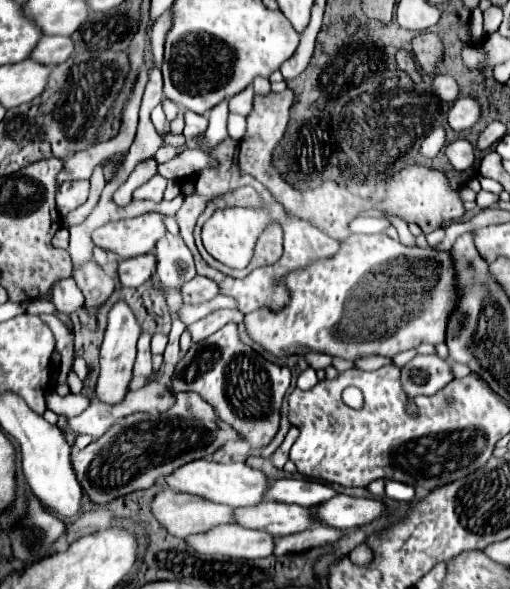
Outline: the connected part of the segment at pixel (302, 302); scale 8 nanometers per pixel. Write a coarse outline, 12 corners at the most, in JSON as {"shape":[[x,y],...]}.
{"shape":[[352,235],[244,315],[274,357],[444,343],[450,251]]}

